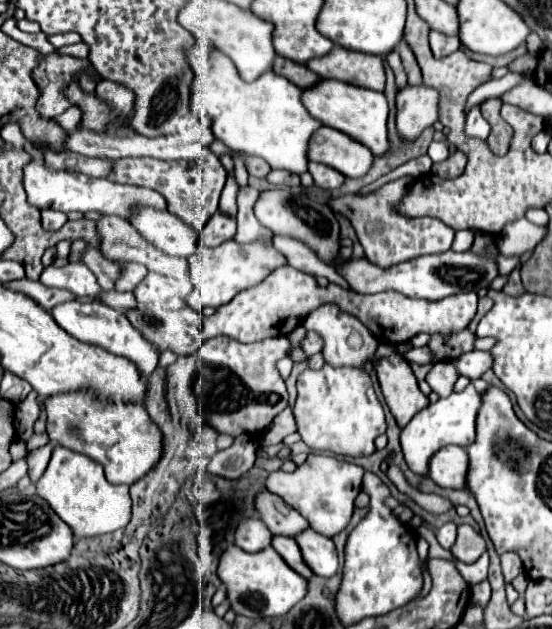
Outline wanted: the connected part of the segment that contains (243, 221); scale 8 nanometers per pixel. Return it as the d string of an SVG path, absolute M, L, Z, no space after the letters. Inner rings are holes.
M240 187L240 193L238 193L238 215L236 215L236 221L238 221L238 233L236 233L236 241L238 243L248 243L248 241L256 241L258 237L272 237L272 233L268 229L264 229L258 219L254 217L254 211L252 211L252 205L254 199L248 197L246 199L246 191L244 187Z

